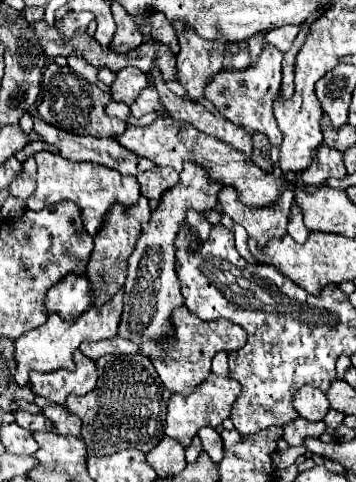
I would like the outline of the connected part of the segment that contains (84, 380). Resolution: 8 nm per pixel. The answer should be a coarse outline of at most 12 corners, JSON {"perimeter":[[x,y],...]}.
{"perimeter":[[75,352],[74,371],[31,371],[33,394],[65,404],[97,384],[95,362]]}

